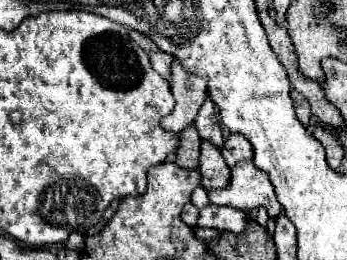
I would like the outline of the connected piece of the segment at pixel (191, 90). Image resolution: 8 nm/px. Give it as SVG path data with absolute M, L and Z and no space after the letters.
M177 60L171 66L171 92L175 96L175 110L165 116L163 130L179 136L189 124L193 124L201 104L207 98L207 84L205 78L197 78L191 72L183 70Z

